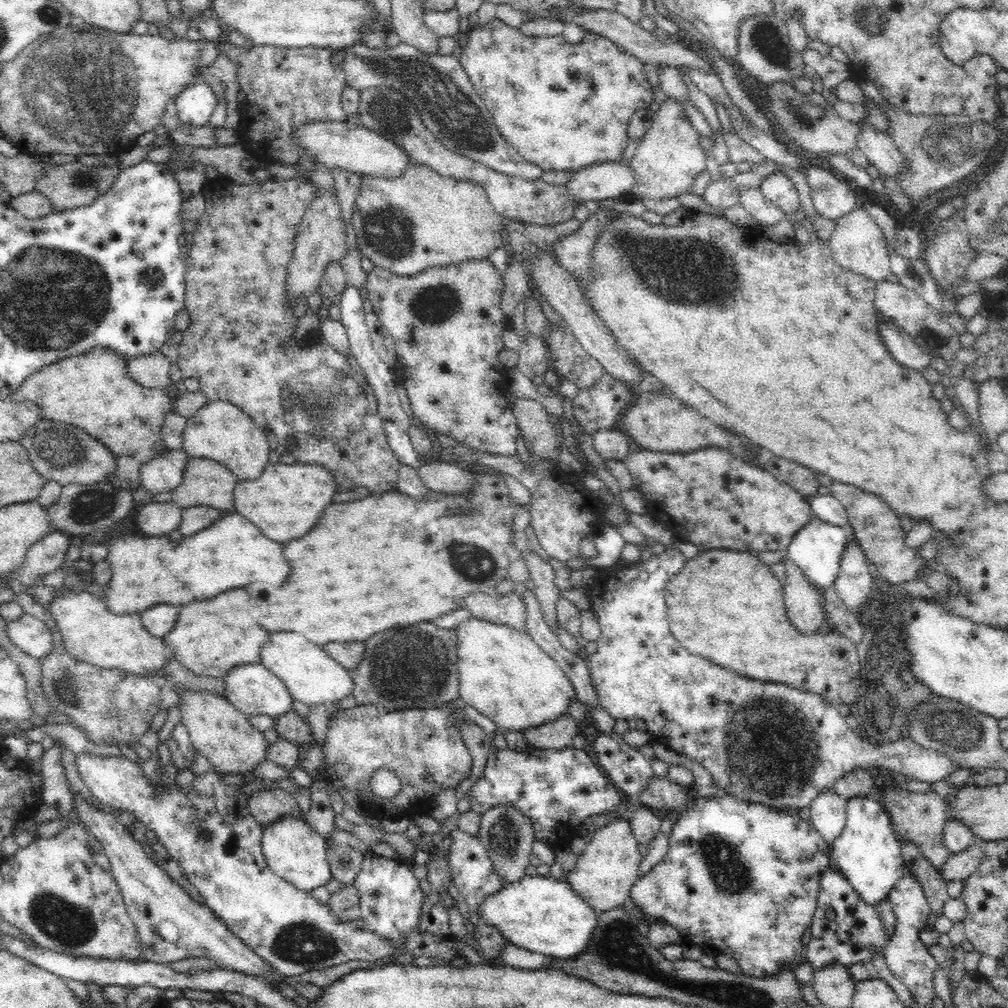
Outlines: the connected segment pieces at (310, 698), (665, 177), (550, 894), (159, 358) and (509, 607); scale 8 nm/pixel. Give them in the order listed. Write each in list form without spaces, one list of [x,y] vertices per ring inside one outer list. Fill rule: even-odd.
[[[274,632],[268,638],[268,644],[260,648],[260,663],[274,676],[284,681],[293,700],[298,700],[312,707],[315,704],[336,705],[339,700],[353,692],[353,669],[342,668],[338,662],[322,652],[320,646],[310,644],[304,636],[294,632]]]
[[[672,98],[660,103],[660,108],[654,113],[650,130],[639,139],[633,156],[625,160],[629,169],[636,175],[636,186],[628,192],[628,199],[633,195],[633,200],[664,200],[690,193],[698,174],[707,170],[708,152],[702,150],[698,144],[700,136],[686,116],[683,104]]]
[[[526,874],[518,882],[508,883],[498,892],[488,895],[476,909],[474,919],[495,924],[509,944],[518,948],[557,959],[569,959],[586,951],[591,944],[598,914],[568,881],[554,879],[549,874],[545,877]]]
[[[162,353],[144,354],[127,362],[127,375],[146,388],[164,388],[171,383],[168,372],[171,363]]]
[[[517,592],[502,595],[480,593],[468,596],[462,600],[459,608],[469,610],[474,618],[527,632],[524,599]]]

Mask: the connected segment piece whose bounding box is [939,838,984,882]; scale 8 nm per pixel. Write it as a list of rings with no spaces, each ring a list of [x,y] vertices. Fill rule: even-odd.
[[[976,838],[975,842],[962,852],[952,853],[939,870],[943,879],[950,882],[950,880],[966,880],[972,876],[984,858],[983,844],[982,839]]]

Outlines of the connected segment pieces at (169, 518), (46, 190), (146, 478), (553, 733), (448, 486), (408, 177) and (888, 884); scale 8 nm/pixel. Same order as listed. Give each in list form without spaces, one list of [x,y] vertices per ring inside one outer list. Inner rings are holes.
[[[152,501],[138,510],[135,523],[147,537],[168,536],[171,532],[179,530],[182,524],[182,511],[183,509],[173,501]]]
[[[76,160],[60,165],[43,163],[43,170],[44,176],[40,176],[40,182],[36,184],[35,191],[43,194],[55,210],[67,211],[92,204],[96,197],[112,188],[112,184],[116,182],[116,176],[122,169],[119,167],[119,161],[111,167],[86,167]]]
[[[183,448],[158,454],[140,467],[139,486],[152,496],[174,490],[182,482],[187,458],[188,454]]]
[[[560,715],[537,727],[522,731],[527,744],[538,749],[564,750],[572,747],[572,737],[578,735],[578,721],[572,716]]]
[[[442,459],[426,460],[418,468],[418,473],[424,485],[433,492],[468,496],[468,492],[472,492],[473,485],[476,484],[472,470]]]
[[[412,163],[407,169],[406,174],[398,178],[362,175],[349,220],[361,256],[369,258],[375,267],[385,268],[398,276],[414,276],[427,268],[450,267],[488,258],[496,246],[502,246],[502,216],[490,204],[487,190],[470,181],[442,177],[421,164]]]
[[[875,795],[852,798],[847,802],[846,826],[831,845],[838,870],[847,878],[851,887],[866,904],[876,907],[895,887],[909,868],[901,853],[891,816]]]

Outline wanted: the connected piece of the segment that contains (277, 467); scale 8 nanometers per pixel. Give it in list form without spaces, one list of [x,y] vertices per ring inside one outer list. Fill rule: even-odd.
[[[268,463],[262,474],[256,480],[238,481],[234,487],[235,512],[238,515],[250,520],[264,536],[276,542],[290,542],[294,538],[302,538],[306,532],[314,528],[316,522],[320,522],[320,514],[326,511],[329,504],[332,504],[332,497],[340,492],[338,480],[335,475],[323,465]]]

